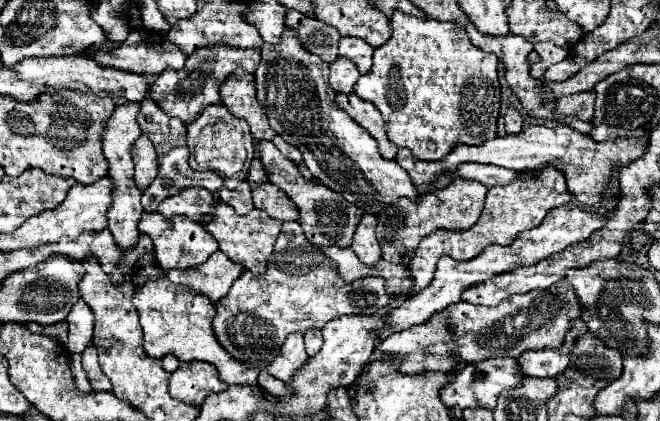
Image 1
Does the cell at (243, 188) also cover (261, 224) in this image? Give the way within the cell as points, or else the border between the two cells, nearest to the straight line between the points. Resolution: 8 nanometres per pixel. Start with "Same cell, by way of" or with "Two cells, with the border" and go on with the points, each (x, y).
Two cells, with the border (218, 199), (226, 205), (231, 205), (232, 209), (235, 209), (236, 213), (240, 215), (247, 215), (255, 208)

